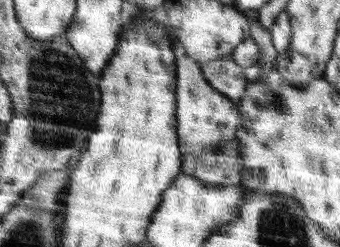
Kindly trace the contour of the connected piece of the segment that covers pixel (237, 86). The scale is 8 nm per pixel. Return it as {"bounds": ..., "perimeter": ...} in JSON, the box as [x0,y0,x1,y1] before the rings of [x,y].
{"bounds":[204,56,247,104],"perimeter":[[[232,56],[204,63],[204,77],[210,85],[238,104],[247,90],[244,67],[236,64]]]}

